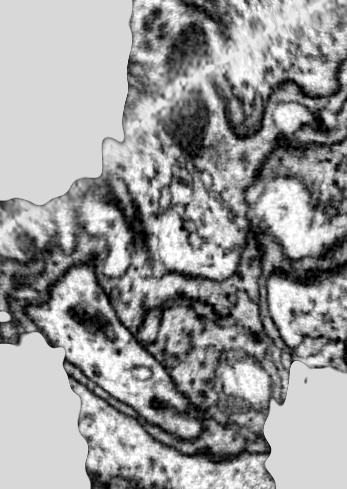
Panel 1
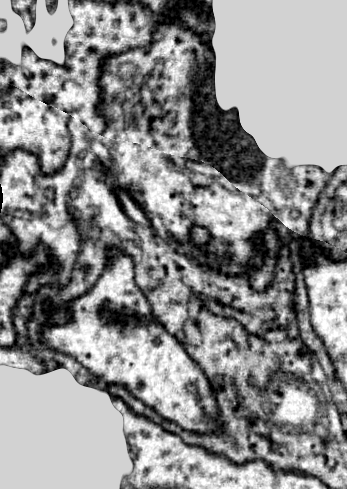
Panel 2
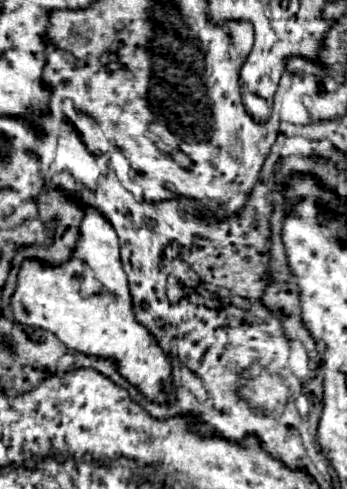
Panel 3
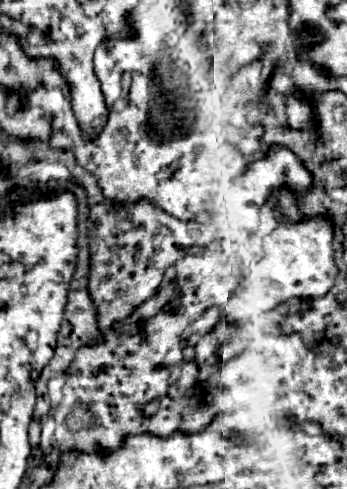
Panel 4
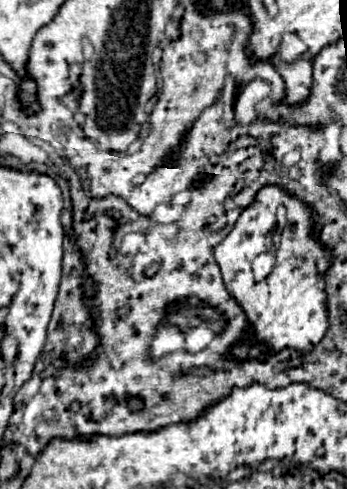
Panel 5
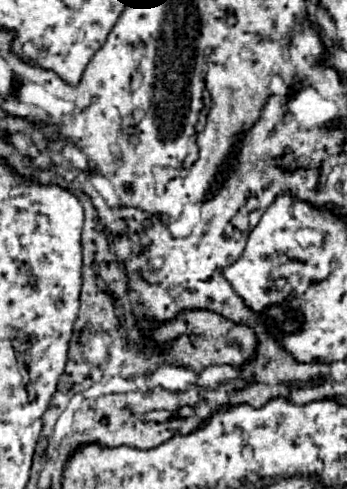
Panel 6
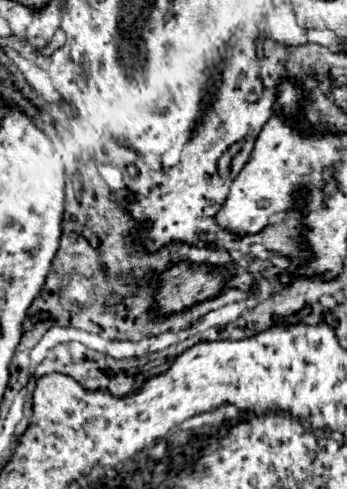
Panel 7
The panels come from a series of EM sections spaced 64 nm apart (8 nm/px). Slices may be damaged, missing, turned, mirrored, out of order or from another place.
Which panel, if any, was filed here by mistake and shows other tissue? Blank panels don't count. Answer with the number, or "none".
none

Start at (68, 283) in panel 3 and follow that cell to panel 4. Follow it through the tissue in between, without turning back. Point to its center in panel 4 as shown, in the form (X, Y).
(299, 262)

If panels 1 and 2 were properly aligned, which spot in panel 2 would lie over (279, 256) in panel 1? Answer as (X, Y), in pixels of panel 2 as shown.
(321, 264)

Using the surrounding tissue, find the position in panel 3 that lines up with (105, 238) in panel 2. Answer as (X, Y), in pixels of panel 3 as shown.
(88, 214)

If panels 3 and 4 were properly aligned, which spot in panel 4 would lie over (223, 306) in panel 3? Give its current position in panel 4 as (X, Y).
(116, 338)

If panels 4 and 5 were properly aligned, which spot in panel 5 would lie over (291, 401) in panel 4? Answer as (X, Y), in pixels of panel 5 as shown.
(288, 450)

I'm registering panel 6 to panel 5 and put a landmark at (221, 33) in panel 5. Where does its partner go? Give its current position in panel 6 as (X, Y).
(273, 53)

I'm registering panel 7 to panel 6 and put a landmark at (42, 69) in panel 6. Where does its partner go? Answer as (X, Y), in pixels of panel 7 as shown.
(8, 8)

